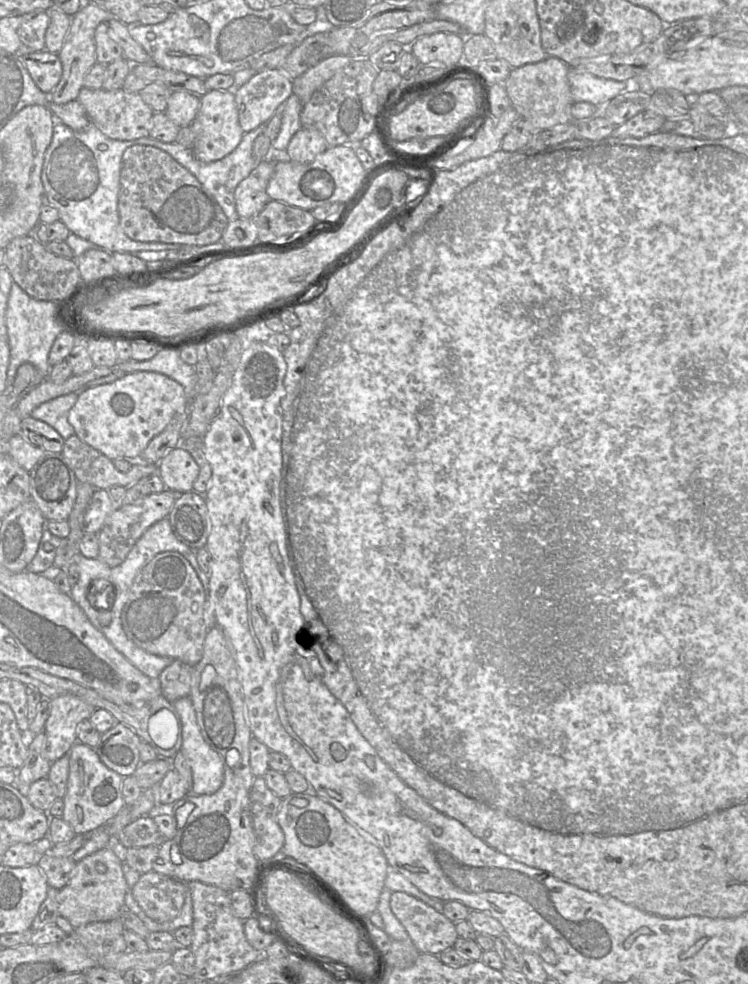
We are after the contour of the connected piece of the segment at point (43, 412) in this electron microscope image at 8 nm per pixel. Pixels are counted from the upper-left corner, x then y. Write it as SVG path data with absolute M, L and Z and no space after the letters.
M78 393L59 396L36 407L31 417L43 421L53 427L64 440L75 434L74 428L68 421L70 409L74 406Z

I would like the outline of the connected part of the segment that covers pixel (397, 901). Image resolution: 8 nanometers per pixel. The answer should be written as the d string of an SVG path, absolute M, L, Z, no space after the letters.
M393 892L390 907L420 953L439 955L454 946L458 938L456 924L422 900Z

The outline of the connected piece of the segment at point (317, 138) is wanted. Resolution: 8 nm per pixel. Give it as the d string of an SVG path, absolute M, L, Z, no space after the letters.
M301 127L291 138L286 153L292 162L310 163L327 148L328 144L319 131Z

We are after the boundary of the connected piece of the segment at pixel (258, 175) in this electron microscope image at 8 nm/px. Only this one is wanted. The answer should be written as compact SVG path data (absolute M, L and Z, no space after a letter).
M260 161L251 173L243 179L235 190L235 206L240 218L254 217L270 201L266 193L276 162Z

